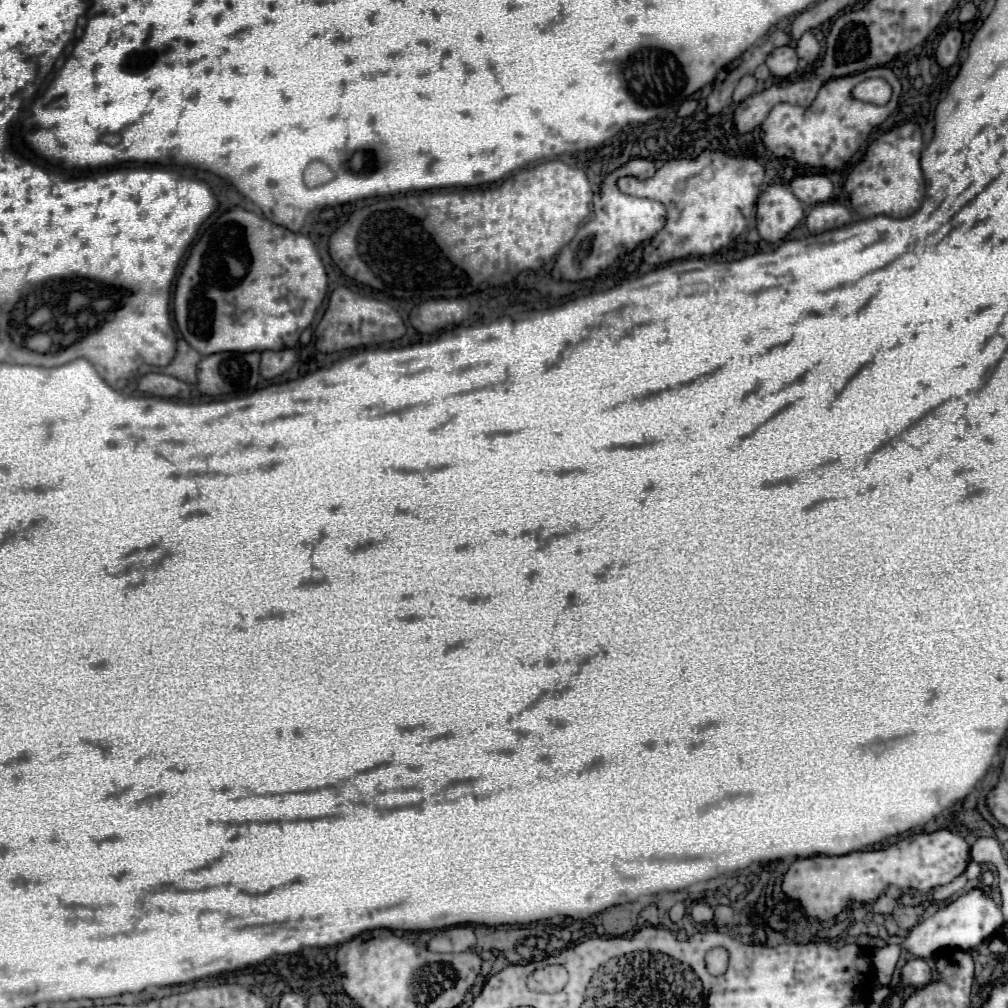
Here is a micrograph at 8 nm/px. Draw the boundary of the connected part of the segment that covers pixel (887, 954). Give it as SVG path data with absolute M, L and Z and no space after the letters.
M886 946L886 948L872 952L872 962L874 962L874 968L876 968L874 982L878 982L882 986L890 984L892 974L894 974L894 964L898 962L898 954L900 954L898 946Z

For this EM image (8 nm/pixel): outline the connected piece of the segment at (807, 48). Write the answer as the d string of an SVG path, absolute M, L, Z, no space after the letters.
M806 32L800 40L798 40L798 46L796 46L796 52L802 60L806 60L808 64L814 64L820 56L820 44L818 40L812 36L812 32Z

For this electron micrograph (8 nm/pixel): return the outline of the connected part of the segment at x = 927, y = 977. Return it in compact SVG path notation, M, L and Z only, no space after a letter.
M914 958L902 966L900 980L900 986L892 986L892 992L898 992L900 988L924 988L932 982L932 970L926 960Z

